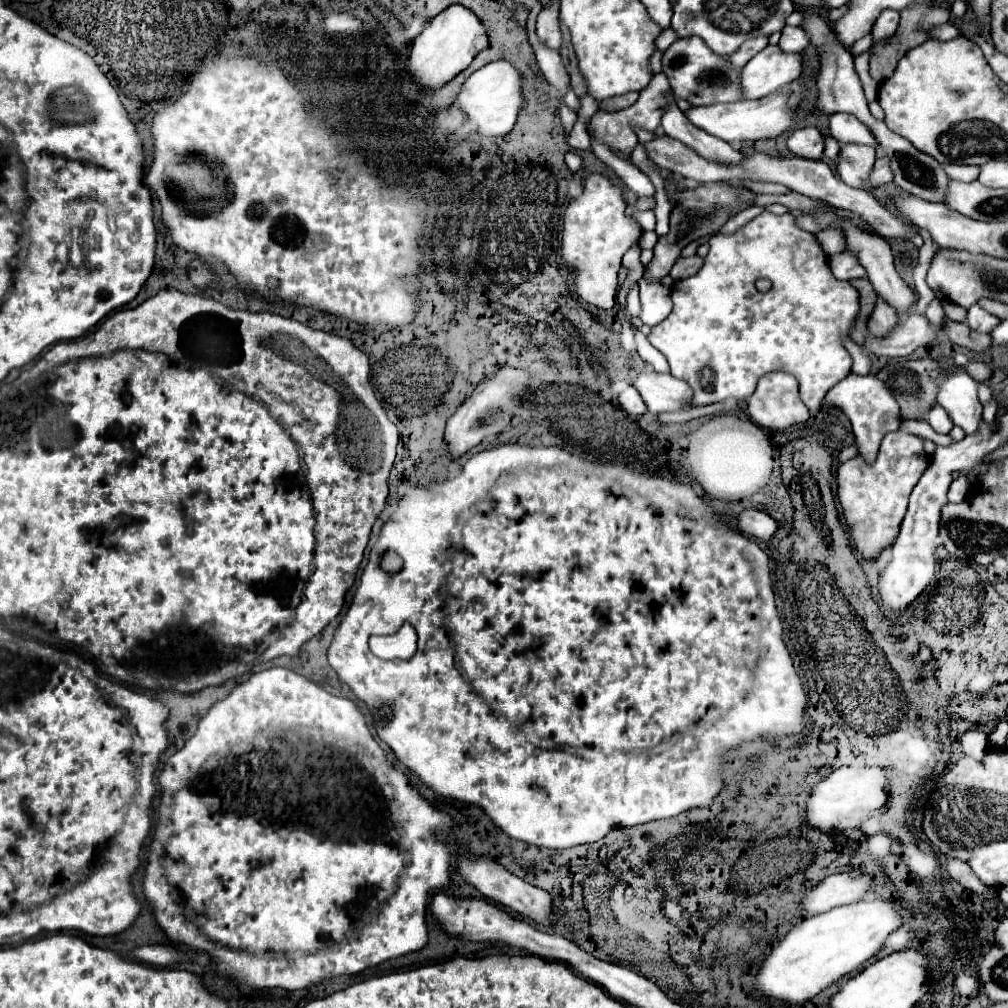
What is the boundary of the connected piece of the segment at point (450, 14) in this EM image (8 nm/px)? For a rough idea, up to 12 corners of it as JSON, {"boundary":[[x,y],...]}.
{"boundary":[[453,4],[415,38],[407,70],[439,88],[489,46]]}

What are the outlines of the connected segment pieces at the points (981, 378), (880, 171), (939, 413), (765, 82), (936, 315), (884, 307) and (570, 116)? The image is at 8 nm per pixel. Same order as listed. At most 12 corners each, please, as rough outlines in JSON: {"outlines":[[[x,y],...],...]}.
{"outlines":[[[970,361],[963,369],[978,382],[987,382],[993,370]],[[889,156],[877,158],[873,168],[873,186],[893,180]],[[935,404],[927,422],[935,432],[947,434],[953,428],[943,406]],[[767,46],[743,68],[745,98],[801,76],[801,54]],[[931,300],[925,316],[939,326],[945,318],[941,300]],[[879,298],[869,332],[885,338],[897,326],[897,312]],[[561,104],[559,114],[565,132],[571,134],[577,114]]]}

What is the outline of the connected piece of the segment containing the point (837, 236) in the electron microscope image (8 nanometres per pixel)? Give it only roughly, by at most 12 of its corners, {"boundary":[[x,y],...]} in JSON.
{"boundary":[[839,228],[817,234],[829,256],[845,252],[847,240]]}

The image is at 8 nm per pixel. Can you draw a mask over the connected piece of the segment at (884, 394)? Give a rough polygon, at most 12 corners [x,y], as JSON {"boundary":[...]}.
{"boundary":[[847,376],[825,402],[851,422],[873,462],[903,416],[877,376]]}

